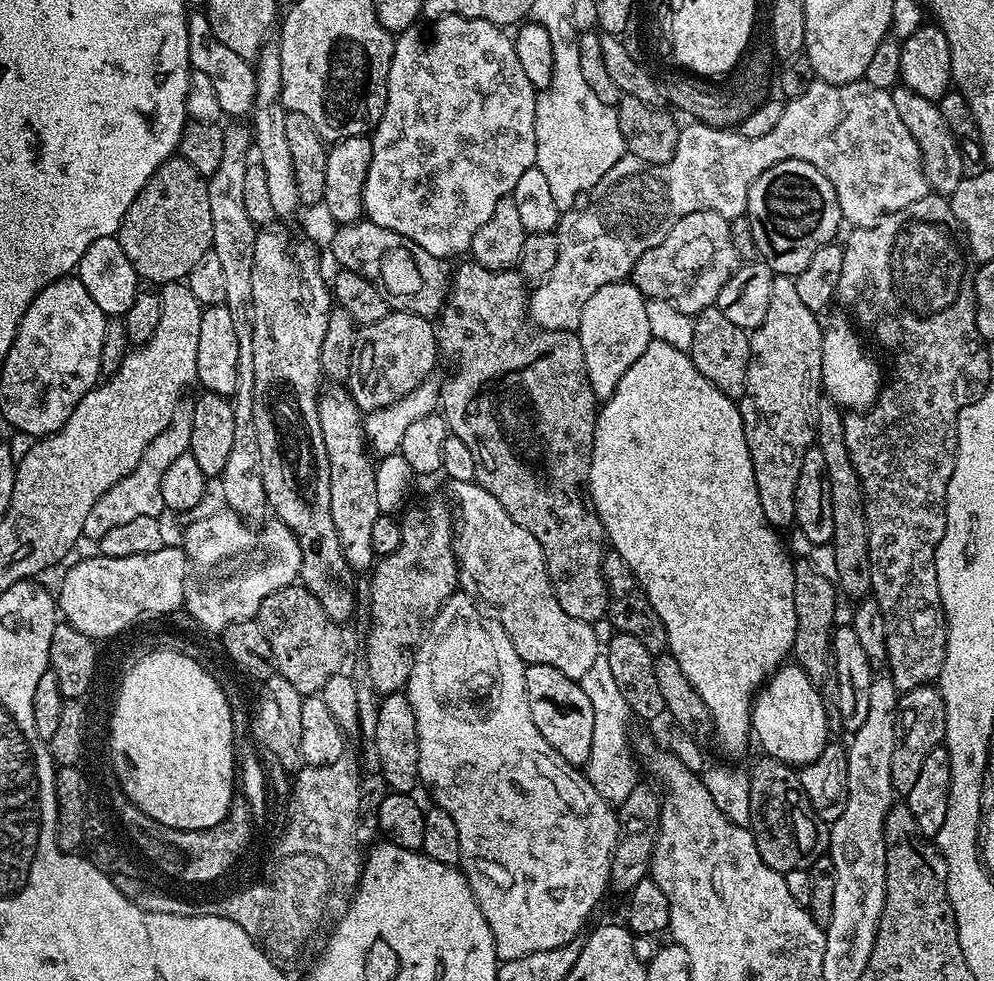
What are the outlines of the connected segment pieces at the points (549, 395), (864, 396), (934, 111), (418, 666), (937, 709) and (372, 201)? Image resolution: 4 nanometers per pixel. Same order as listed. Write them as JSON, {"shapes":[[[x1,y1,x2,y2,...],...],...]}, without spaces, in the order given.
{"shapes":[[[467,263,460,264,457,268,455,265,450,276,448,298,444,301,438,323,435,325,439,351,441,353,456,352,456,369,453,370,452,377,448,381,446,379,443,381,440,390,439,407,442,409,444,421,448,423,449,433,462,438,462,442,466,442,466,447,474,453,475,483,482,485,490,494,494,494,494,498,498,498,498,502,502,502,506,514,510,514,510,518,514,518,514,522,518,522,518,526,522,526,522,530,530,530,530,534,534,534,534,538,538,538,538,542,542,546,544,561,548,567,548,577,552,579,552,589,558,598,558,606,562,606,562,610,566,610,566,614,570,614,570,618,589,622,603,620,608,611,609,601,603,573,606,537,600,517,590,507,590,500,586,495,590,462,592,461,592,447,594,446,594,426,596,425,598,401,590,386,590,378,586,374,586,358,582,354,582,342,576,332,546,330,538,328,532,323,528,314,530,288,524,283,519,271,486,270,486,266,481,264]],[[847,319,824,328,822,342,822,392,829,400,844,410,867,410,871,408,882,387,882,372,868,357,862,341,856,337,857,329]],[[903,86,891,89,891,93,894,106,898,110,898,118,906,122,906,130,910,130,914,142,918,142,920,161,924,163,929,189,945,198,951,197,952,192,958,190,958,186,964,180,964,167,960,145,956,143,950,126,946,126,946,118,942,118,939,103,922,98,922,94,914,94,914,90]],[[457,590,436,611,436,617,429,623,423,640,416,646,414,666,410,670,406,695,414,710,418,726,419,783,428,787,428,792,432,795,431,803,446,810,446,814,454,818,454,826,458,826,458,843,462,846,458,867,468,879,474,898,490,926,490,934,494,934,497,957,505,961,526,958,526,954,538,954,542,950,566,946,585,931,584,923,587,922,588,915,595,910,596,903,604,896,604,891,609,891,612,851,622,831,622,824,618,819,617,809,606,803,602,794,594,790,594,786,590,786,587,775,577,765,566,762,566,758,559,756,554,746,550,746,550,742,546,742,546,738,538,734,538,726,534,726,534,718,530,718,524,659,520,657,518,650,514,650,514,642,506,634,499,619,484,620,479,606,472,599,469,593]],[[923,684,914,690,903,693,898,700,898,727,896,729,896,741,894,742,894,755,890,757,890,782,893,793,907,794,914,782,918,779,918,774,922,770,926,754,930,754,932,748,941,747,944,739,944,727,946,726,946,710,942,702,942,694,939,687,932,684]],[[444,16,440,20,431,21,428,28,413,26,395,37,396,49,392,55,388,93,386,94,386,110,371,133,372,157,364,183,364,216,380,228,397,232,408,240,413,240,422,250,441,258,453,258,469,251,474,234,494,214,494,206,502,202,504,196,511,196,515,183,526,170,534,167,536,162,536,97,538,89,526,78,522,66,518,63,516,46,511,35,508,36,503,27,485,20,467,20,461,16]]]}

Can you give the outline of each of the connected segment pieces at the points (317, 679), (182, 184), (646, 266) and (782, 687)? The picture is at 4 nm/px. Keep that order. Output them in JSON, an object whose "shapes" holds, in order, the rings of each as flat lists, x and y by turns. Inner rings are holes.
{"shapes":[[[294,583,288,584,282,590,274,590,274,594,270,594,262,602,254,619,262,626,262,634,266,634,266,642,270,642,270,650,274,650,278,675,286,678,286,682,290,682,301,696,321,693,331,676,341,671,340,663,344,660,344,636,340,633,341,625,328,617,326,610,322,610,318,598,314,598,314,594,310,594,308,588]],[[179,154,160,164,146,186,142,186,138,198,126,210,118,233,122,250,126,250,126,258,130,258,141,281,153,280,156,286,183,281,198,266,202,254,212,251,207,186,204,175]],[[691,212,686,214,670,230,670,234,658,246,646,250,642,258,632,267,630,282,649,300,668,300,682,314,695,318,699,312,713,307,722,294,722,286,732,277,738,267,738,259,734,250,734,242,731,241,731,226,729,220,717,212]],[[788,662,777,668,757,691,752,701,752,731,755,739,760,739,765,757,778,759,791,766,809,764,814,762,814,758,818,758,818,754,822,754,822,750,830,742,830,733,822,706,820,688,802,671,799,664]]]}

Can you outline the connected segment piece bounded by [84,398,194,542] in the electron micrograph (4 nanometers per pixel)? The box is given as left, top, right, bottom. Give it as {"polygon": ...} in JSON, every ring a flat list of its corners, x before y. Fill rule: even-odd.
{"polygon":[[185,398,174,410,174,418,170,418,170,426,146,446,138,466,126,474,94,506,90,506,90,514,86,514,84,523,84,536,92,539,92,542,98,542,102,534,107,534,109,530,114,530,117,526,122,526,126,522,131,522,134,518,150,518,151,516,159,517,165,511,162,502,162,474,166,474,170,462,178,458,182,453,190,449,190,430,194,426,194,414,192,413,193,401]]}

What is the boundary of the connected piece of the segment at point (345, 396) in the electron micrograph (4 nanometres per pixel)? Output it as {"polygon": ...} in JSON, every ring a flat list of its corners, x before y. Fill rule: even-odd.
{"polygon":[[344,386,319,394,318,416,321,419,322,439,330,468,330,513,334,529,341,543,342,554,356,574,367,573,377,559,370,538,374,534,374,518,381,516,375,486,376,464,369,455,370,449,364,438,364,422,352,394]]}

